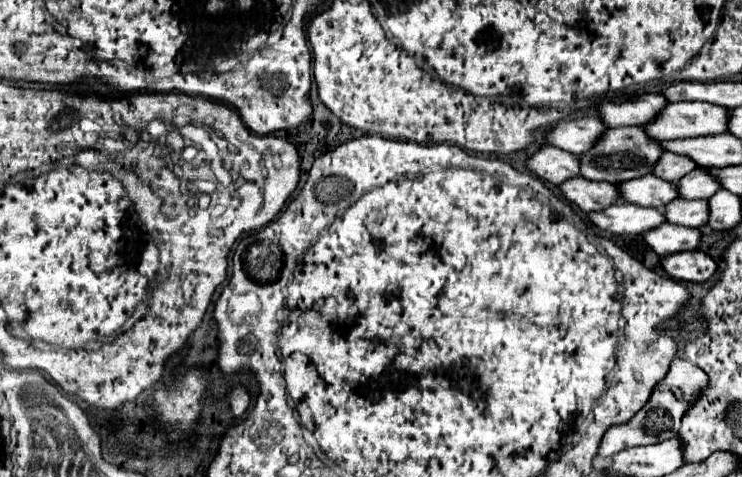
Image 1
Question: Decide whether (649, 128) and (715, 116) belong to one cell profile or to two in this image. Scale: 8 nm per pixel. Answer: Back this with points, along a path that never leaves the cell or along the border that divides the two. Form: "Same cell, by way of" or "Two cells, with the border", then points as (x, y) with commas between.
Same cell, by way of (692, 129)

